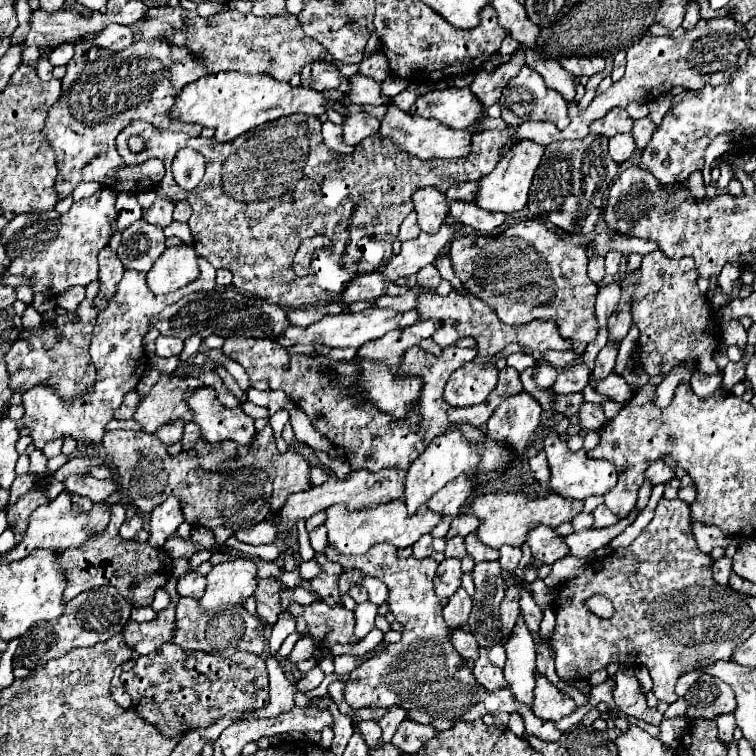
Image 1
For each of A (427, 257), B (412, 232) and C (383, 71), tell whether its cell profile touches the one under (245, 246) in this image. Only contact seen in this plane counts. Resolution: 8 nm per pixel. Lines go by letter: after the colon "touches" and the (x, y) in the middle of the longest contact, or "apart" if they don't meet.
A: touches (386, 262)
B: touches (401, 223)
C: apart

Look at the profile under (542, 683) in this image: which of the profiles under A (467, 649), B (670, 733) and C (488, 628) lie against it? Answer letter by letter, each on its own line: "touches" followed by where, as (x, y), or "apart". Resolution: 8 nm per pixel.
A: apart
B: apart
C: apart

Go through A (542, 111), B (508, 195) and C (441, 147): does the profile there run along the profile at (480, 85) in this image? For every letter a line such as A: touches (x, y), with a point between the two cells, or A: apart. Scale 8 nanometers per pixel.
A: touches (503, 88)
B: apart
C: apart

